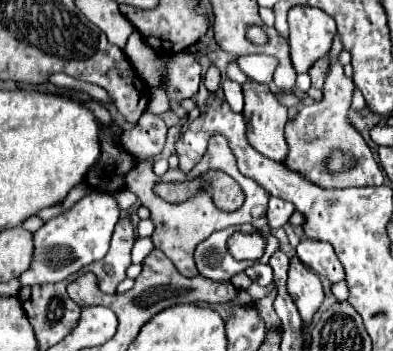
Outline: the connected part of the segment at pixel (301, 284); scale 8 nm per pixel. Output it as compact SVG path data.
M293 257L289 263L289 279L287 279L287 289L301 313L303 319L303 327L309 325L309 321L313 319L315 311L319 309L321 301L323 301L323 287L319 277L307 269L299 257Z

